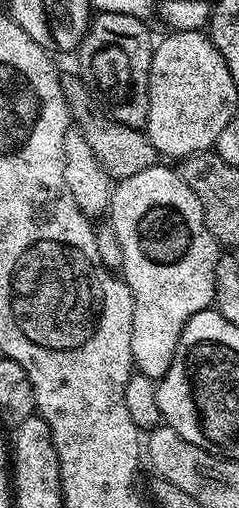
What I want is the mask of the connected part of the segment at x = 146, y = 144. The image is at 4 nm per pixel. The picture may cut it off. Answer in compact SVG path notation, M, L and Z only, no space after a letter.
M73 73L73 75L69 76L66 74L61 80L61 88L69 106L70 116L75 120L78 128L87 132L93 144L95 157L110 177L120 181L131 177L135 173L143 173L143 169L152 167L158 162L158 153L151 145L149 138L138 128L123 127L121 124L116 123L114 119L109 118L93 92L85 86L85 81L80 74Z

